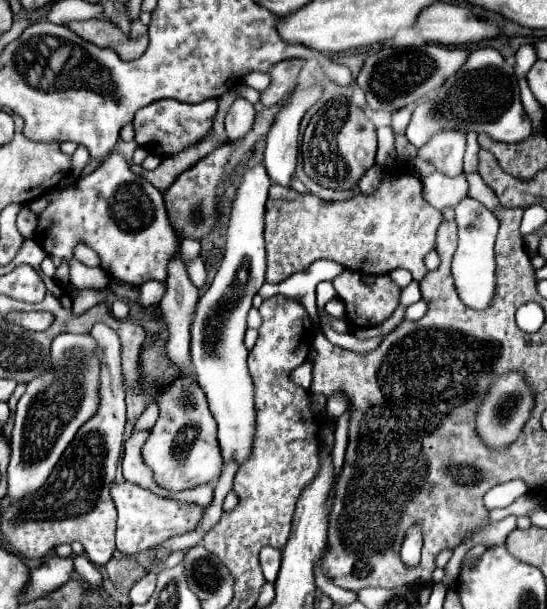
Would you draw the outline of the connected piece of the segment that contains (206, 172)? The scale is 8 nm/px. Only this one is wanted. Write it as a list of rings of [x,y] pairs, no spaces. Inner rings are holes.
[[[227,142],[219,148],[215,148],[209,156],[201,158],[193,168],[185,170],[173,184],[171,188],[163,194],[163,200],[165,200],[165,208],[167,208],[167,216],[169,216],[169,222],[171,226],[175,228],[175,232],[181,236],[181,238],[191,238],[191,240],[201,240],[203,236],[207,236],[209,232],[213,232],[215,228],[215,220],[217,220],[217,186],[221,182],[221,176],[227,168],[227,162],[231,158],[231,154],[235,152],[237,144],[235,142]],[[195,204],[201,204],[201,210],[203,210],[203,220],[199,224],[195,224],[191,220],[191,210]]]

